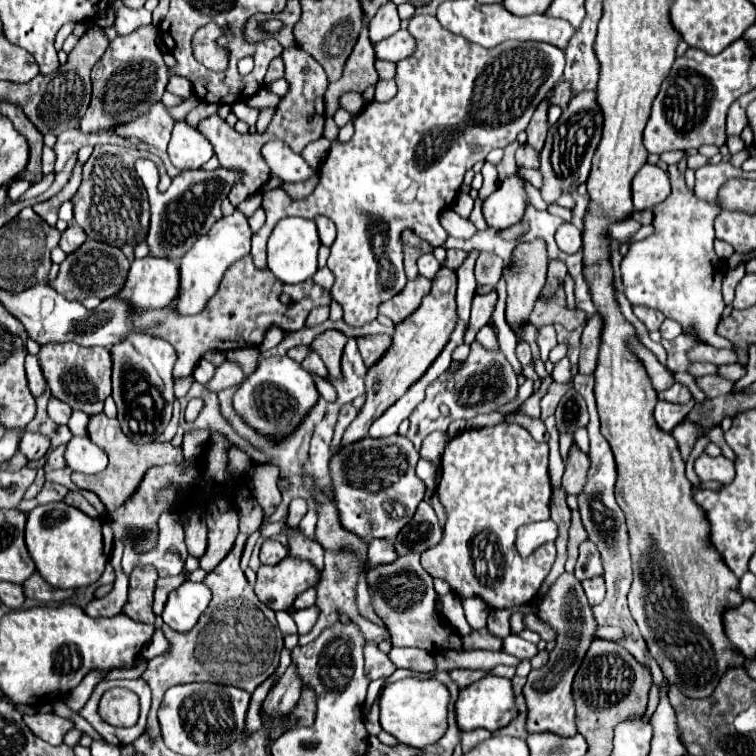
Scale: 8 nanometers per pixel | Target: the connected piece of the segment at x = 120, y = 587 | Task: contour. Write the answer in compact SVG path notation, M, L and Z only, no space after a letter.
M118 562L113 565L116 572L116 579L112 592L104 598L94 598L88 606L86 606L86 614L92 618L112 618L118 616L124 608L128 598L129 576L125 575Z

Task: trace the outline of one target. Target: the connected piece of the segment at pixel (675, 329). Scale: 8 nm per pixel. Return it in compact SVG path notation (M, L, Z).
M666 320L666 322L660 326L660 334L662 334L662 338L666 338L666 340L674 340L676 336L682 334L682 328L680 328L680 324L676 324L674 320Z

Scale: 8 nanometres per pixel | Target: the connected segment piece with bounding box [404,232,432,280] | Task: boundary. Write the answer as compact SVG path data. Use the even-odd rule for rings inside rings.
M404 232L404 266L408 280L414 280L418 276L416 262L426 252L432 252L432 246L428 242L416 238L412 232Z

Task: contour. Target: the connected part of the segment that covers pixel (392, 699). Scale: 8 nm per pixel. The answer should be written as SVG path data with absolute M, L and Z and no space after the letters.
M402 678L398 682L386 684L380 690L378 706L380 706L380 726L388 734L392 734L398 742L424 748L440 740L444 736L448 724L448 700L450 694L444 684L438 680L416 680L416 678Z

